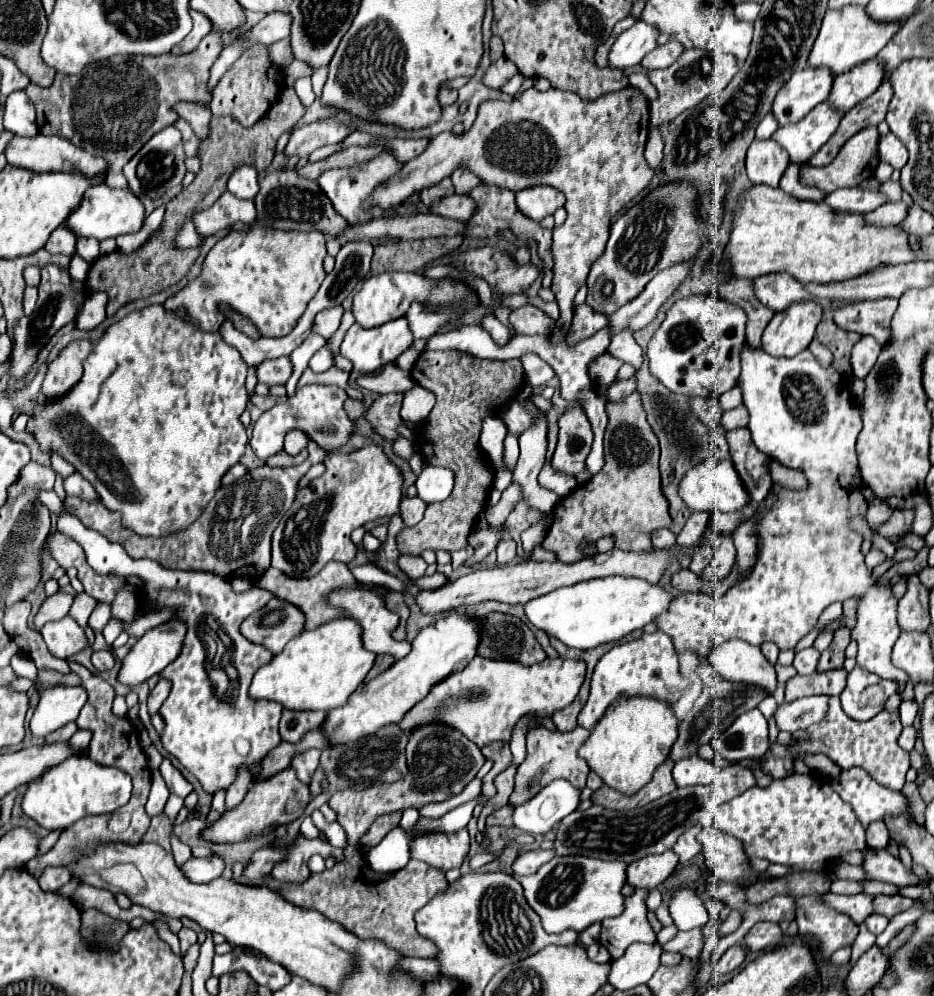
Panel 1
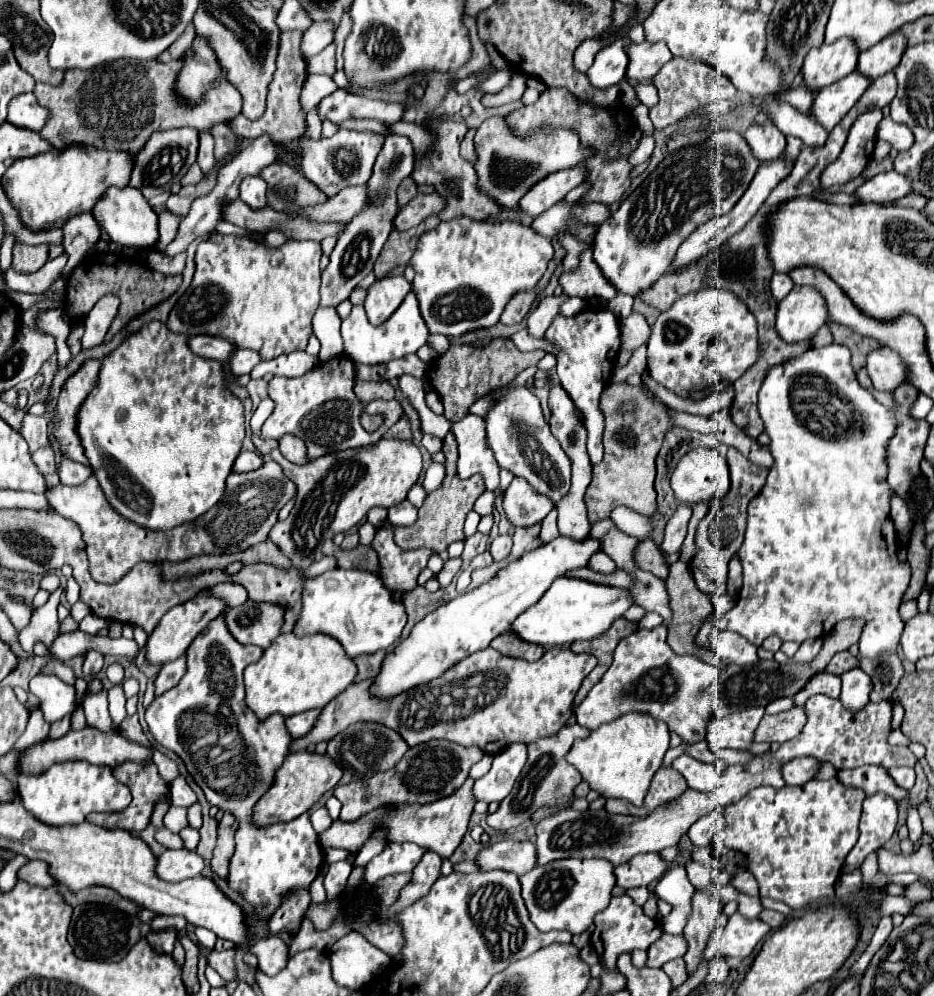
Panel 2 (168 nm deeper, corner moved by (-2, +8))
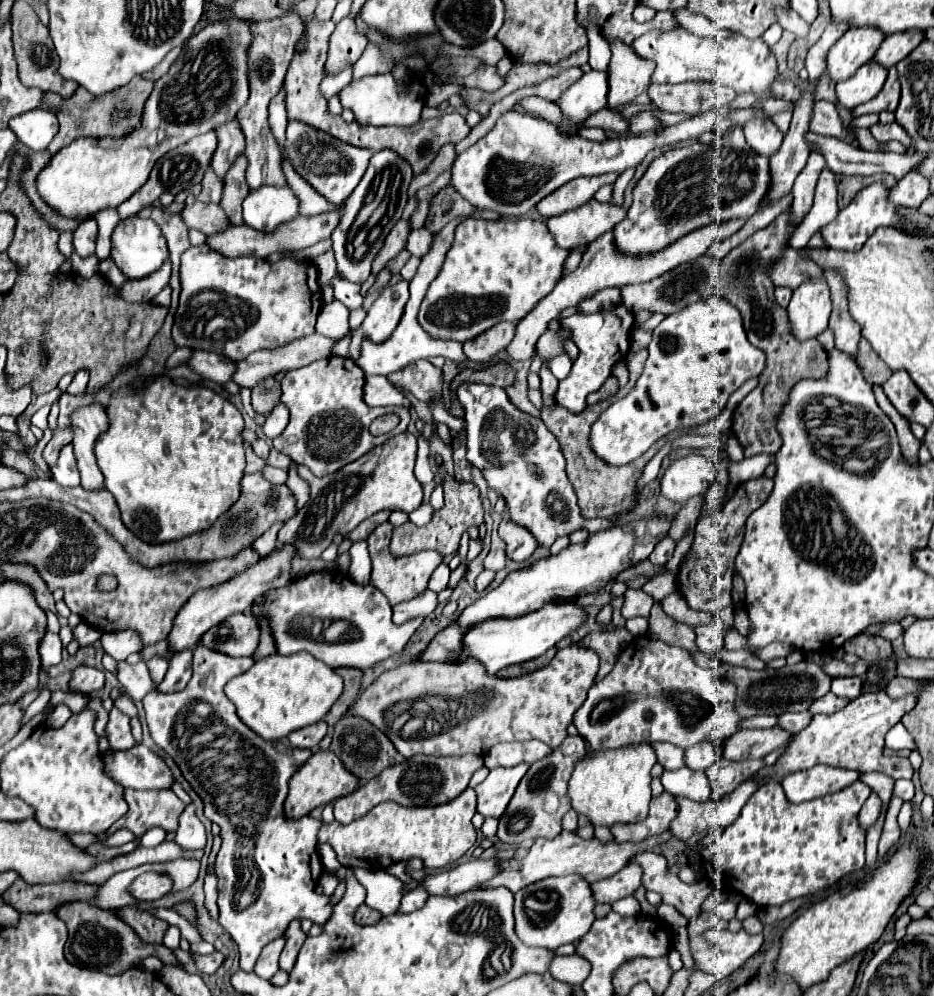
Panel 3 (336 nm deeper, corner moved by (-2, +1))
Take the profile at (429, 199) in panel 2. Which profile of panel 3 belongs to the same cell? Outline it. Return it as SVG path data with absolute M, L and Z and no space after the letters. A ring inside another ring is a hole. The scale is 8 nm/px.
M401 219L399 223L395 223L395 227L391 229L391 233L385 239L383 249L377 253L377 257L373 261L373 275L377 275L389 259L393 259L401 249L405 249L409 233L411 233L411 221L409 219Z

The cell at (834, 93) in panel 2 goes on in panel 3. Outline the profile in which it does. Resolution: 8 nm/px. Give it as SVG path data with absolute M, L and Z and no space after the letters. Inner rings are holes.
M869 61L863 67L859 67L853 77L837 83L835 89L837 103L843 105L845 109L853 109L861 103L867 103L881 91L885 79L887 79L887 71L875 61Z

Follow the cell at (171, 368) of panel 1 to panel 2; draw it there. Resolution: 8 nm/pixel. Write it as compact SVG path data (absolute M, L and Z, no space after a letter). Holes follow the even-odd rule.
M151 322L143 328L143 332L129 336L115 352L111 352L103 362L101 362L101 372L99 372L99 384L95 386L95 392L83 402L79 410L79 426L77 432L81 436L81 444L85 448L85 456L91 462L91 468L111 502L111 506L121 512L127 520L149 528L149 530L169 530L175 526L181 526L185 522L193 522L201 514L205 514L211 506L215 506L221 496L225 494L225 480L233 470L233 462L241 452L241 442L245 438L245 418L243 418L243 404L237 396L225 390L225 380L223 380L223 370L221 364L215 360L203 360L201 356L191 356L187 352L187 336L173 334L165 324L161 322Z

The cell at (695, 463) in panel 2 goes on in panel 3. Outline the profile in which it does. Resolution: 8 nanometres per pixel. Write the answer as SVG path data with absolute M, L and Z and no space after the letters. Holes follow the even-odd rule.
M687 455L669 465L661 479L663 497L675 503L687 503L691 497L707 493L711 483L717 481L719 469L713 459L701 455Z

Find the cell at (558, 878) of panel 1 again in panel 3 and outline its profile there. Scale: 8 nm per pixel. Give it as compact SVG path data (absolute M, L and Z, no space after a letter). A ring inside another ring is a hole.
M579 875L547 877L515 893L515 931L523 943L555 951L559 945L579 941L595 921L595 895Z

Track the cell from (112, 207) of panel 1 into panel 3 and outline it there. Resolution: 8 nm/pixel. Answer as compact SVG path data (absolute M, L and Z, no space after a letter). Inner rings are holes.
M129 215L121 219L111 235L111 257L117 263L117 267L131 279L141 279L153 273L163 265L163 261L169 257L169 249L165 243L165 237L157 223L153 219L143 219L139 215Z

